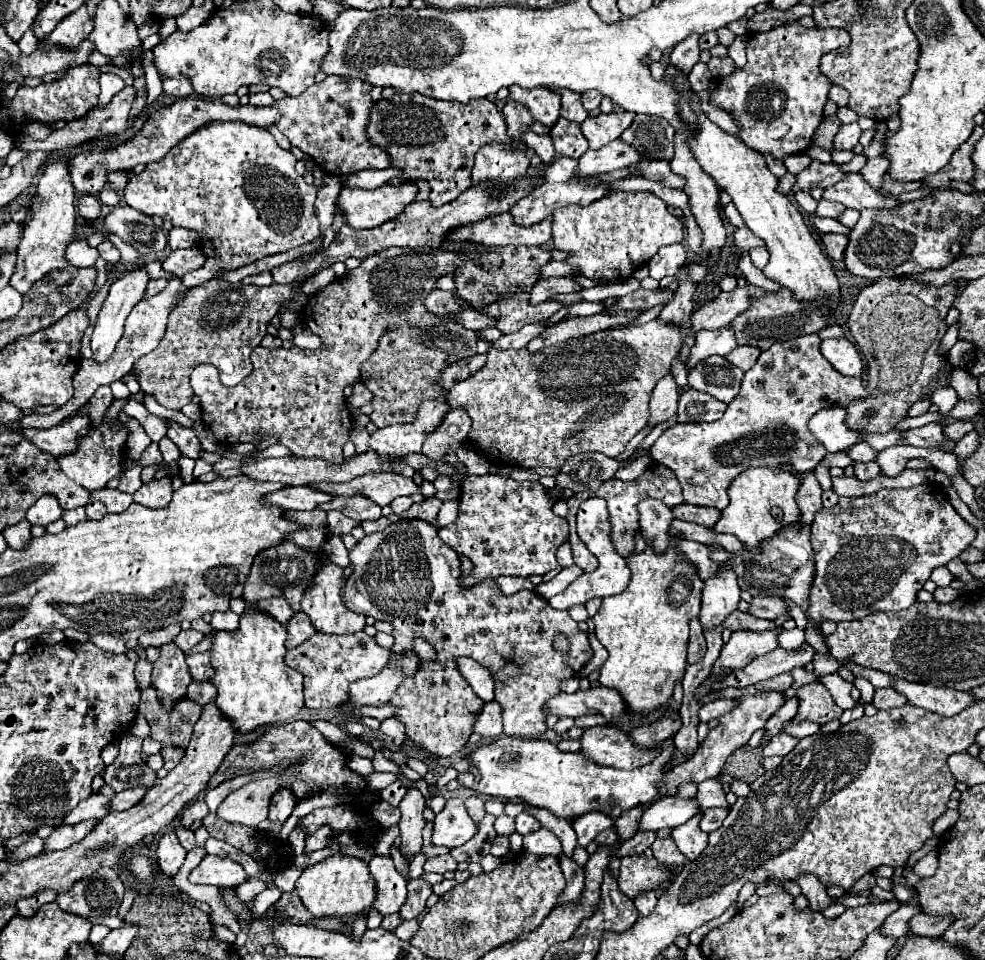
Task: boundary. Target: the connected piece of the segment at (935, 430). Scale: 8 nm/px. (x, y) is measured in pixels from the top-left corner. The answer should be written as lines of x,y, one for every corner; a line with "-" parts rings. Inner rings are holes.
927,424
915,430
907,430
903,432
903,444
909,446
923,446
923,448
933,448
937,444
943,444
947,450
953,450
953,442
945,440
943,436
943,428
939,424

